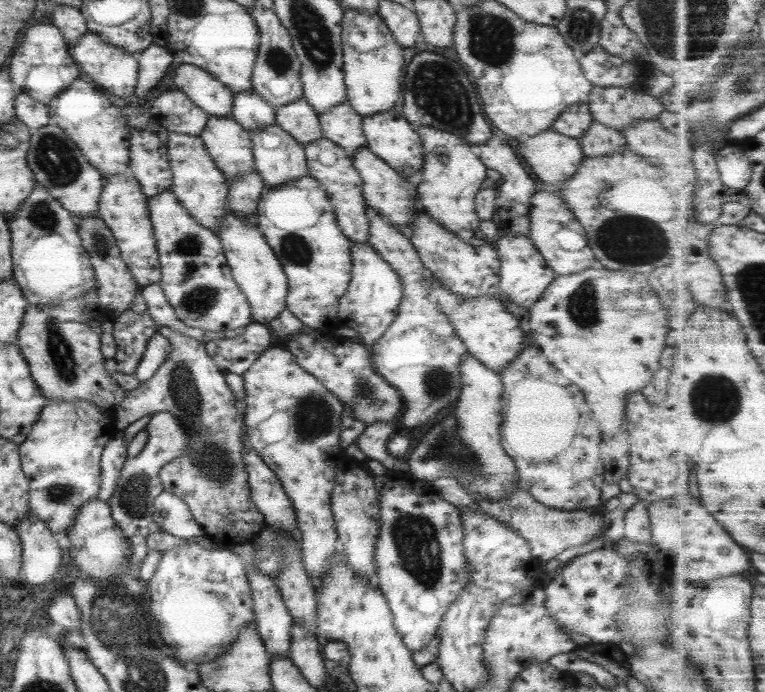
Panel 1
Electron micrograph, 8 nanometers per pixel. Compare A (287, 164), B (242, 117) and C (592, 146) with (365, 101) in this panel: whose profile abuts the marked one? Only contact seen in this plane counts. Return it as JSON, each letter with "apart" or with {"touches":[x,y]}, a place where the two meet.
{"A":"apart","B":"apart","C":"apart"}

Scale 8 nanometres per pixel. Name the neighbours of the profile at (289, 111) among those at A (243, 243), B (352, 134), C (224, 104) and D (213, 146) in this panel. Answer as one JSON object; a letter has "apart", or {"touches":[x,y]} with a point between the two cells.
{"A":"apart","B":{"touches":[318,125]},"C":"apart","D":"apart"}

